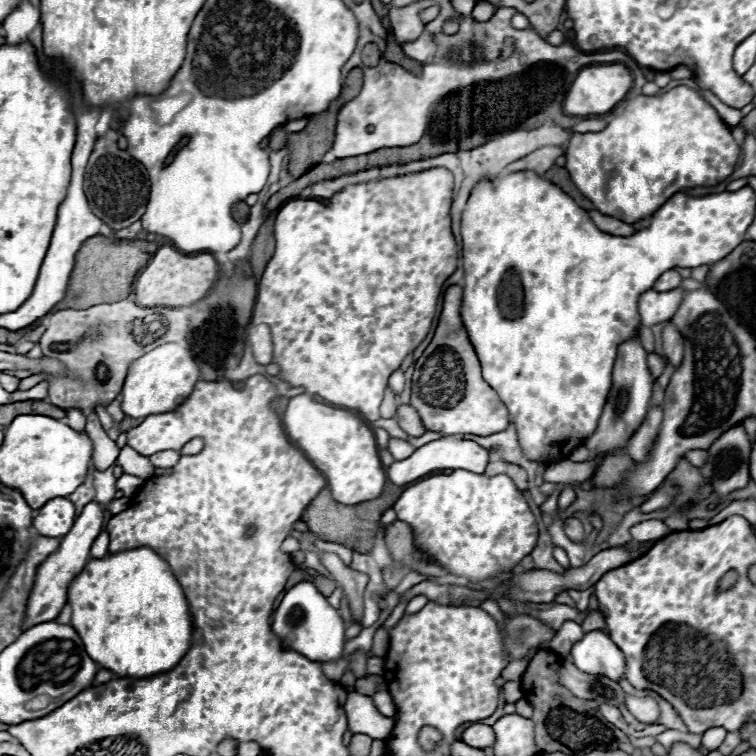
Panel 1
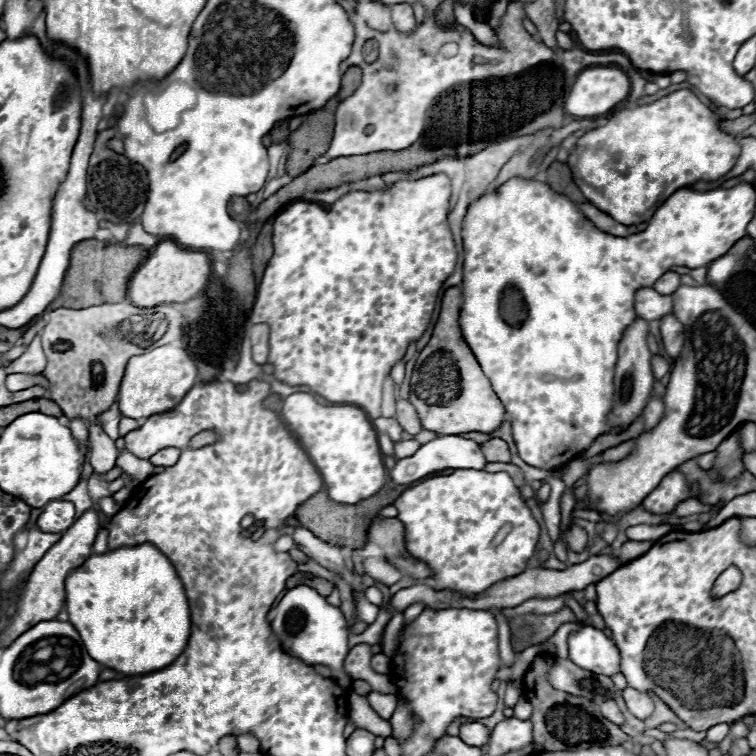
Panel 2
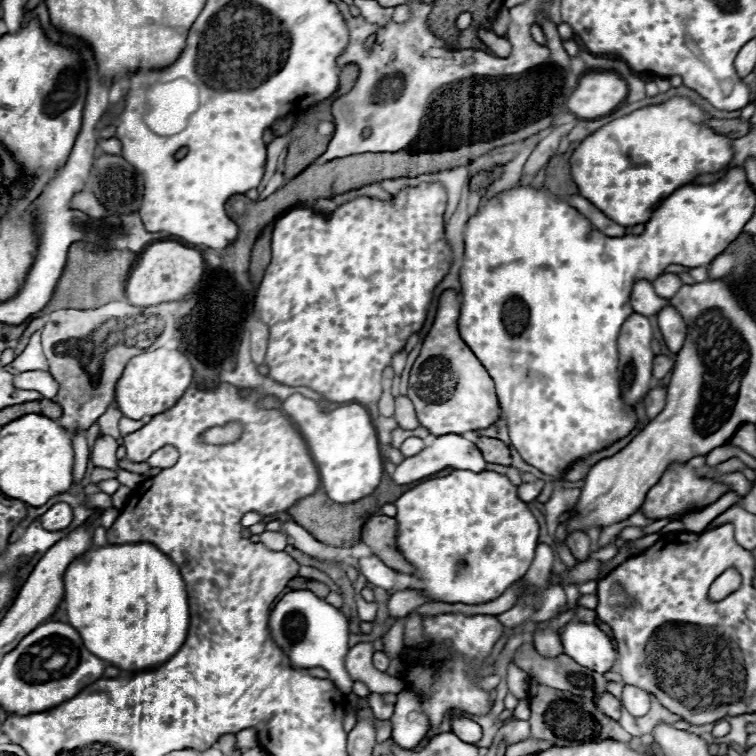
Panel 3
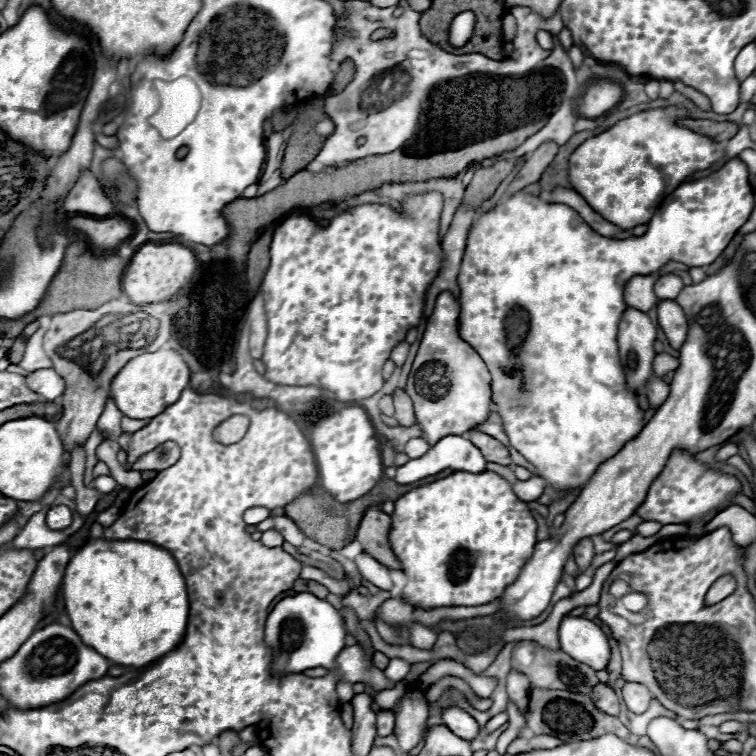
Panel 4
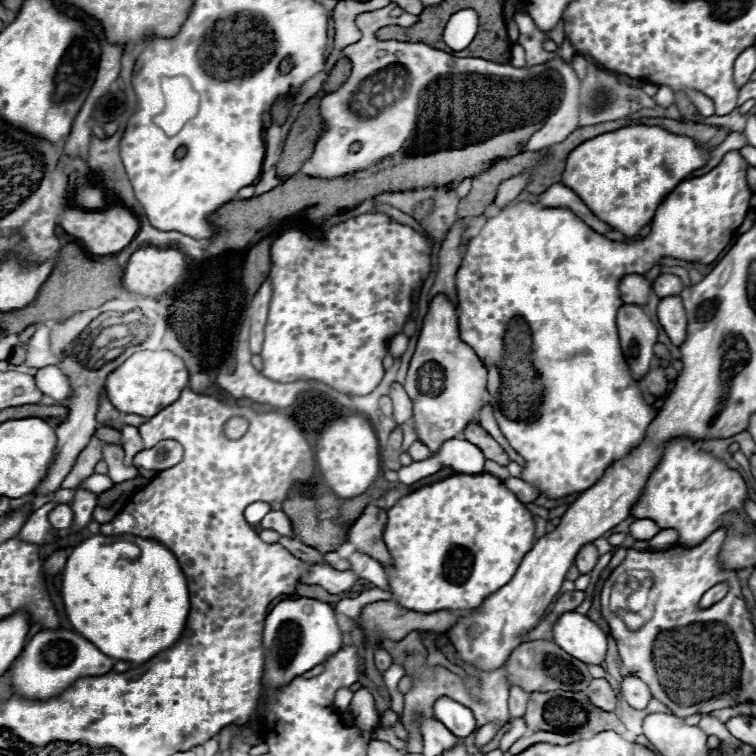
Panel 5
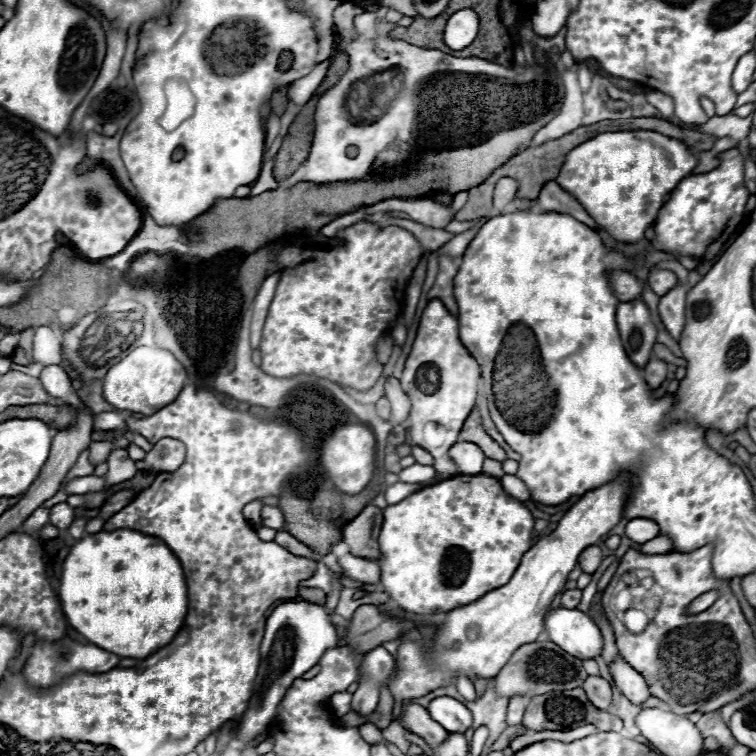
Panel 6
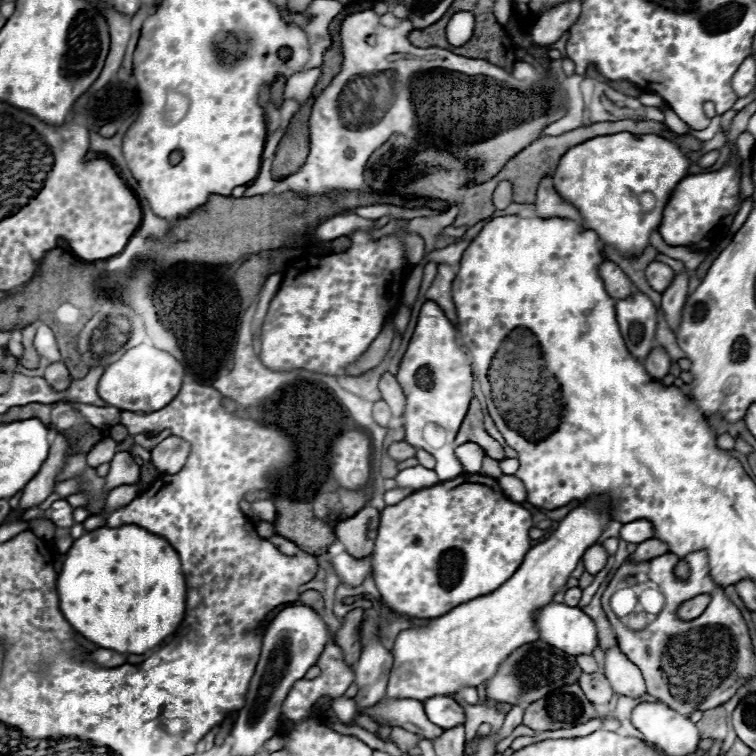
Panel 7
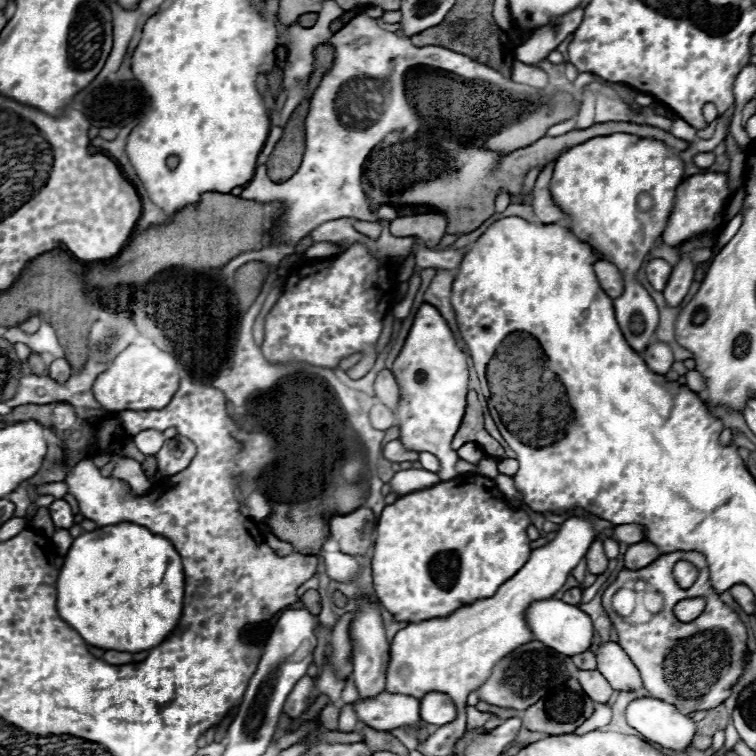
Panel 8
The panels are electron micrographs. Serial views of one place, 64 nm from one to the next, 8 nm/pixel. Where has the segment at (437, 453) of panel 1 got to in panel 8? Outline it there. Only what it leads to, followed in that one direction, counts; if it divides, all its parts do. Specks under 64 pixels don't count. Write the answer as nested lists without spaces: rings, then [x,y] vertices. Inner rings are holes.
[[[464,444],[462,448],[458,448],[458,456],[462,460],[466,460],[468,464],[474,464],[476,466],[484,458],[484,452],[476,444]],[[424,468],[400,470],[390,480],[390,486],[392,486],[392,492],[396,494],[410,494],[416,490],[424,490],[434,486],[434,472],[428,472]]]

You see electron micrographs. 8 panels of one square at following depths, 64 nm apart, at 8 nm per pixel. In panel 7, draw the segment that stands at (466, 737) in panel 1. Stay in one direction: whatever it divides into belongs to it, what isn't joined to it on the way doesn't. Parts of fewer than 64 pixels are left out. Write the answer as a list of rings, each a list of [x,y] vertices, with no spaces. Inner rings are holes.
[[[432,696],[424,700],[424,710],[430,722],[438,724],[440,728],[454,728],[466,722],[464,708],[450,696]]]

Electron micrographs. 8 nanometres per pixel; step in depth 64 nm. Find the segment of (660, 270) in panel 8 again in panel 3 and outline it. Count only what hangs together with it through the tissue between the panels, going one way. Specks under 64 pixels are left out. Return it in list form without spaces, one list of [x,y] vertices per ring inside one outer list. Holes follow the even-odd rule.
[[[662,274],[652,284],[654,284],[656,294],[662,296],[662,298],[672,298],[678,292],[678,288],[682,286],[682,282],[676,274]]]

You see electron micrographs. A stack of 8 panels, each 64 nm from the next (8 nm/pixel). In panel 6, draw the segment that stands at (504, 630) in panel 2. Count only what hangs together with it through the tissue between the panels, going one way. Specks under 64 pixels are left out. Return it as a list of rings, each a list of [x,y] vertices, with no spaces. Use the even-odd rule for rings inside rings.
[[[512,696],[510,706],[508,706],[508,724],[520,724],[524,708],[526,708],[526,698],[524,696]]]

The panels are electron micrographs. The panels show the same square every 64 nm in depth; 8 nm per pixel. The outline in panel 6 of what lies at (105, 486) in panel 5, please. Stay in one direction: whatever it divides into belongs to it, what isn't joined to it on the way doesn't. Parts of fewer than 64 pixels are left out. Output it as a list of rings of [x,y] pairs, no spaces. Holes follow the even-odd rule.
[[[82,476],[72,480],[64,490],[68,494],[88,494],[88,492],[100,492],[106,486],[106,478],[104,476]]]

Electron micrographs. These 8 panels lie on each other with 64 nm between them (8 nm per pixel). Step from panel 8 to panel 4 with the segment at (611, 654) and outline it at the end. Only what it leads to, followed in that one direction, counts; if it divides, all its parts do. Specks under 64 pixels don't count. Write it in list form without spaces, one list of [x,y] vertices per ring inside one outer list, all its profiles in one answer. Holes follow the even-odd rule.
[[[626,682],[624,688],[622,688],[622,700],[626,704],[626,708],[634,714],[642,714],[646,712],[652,696],[648,692],[648,688],[644,688],[642,684],[632,684],[632,682]]]

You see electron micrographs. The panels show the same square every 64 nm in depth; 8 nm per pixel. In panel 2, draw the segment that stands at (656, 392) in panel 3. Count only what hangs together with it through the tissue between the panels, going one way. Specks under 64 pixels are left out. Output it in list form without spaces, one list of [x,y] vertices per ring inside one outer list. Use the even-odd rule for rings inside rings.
[[[652,396],[644,408],[644,432],[652,430],[660,422],[662,414],[664,414],[664,402]]]

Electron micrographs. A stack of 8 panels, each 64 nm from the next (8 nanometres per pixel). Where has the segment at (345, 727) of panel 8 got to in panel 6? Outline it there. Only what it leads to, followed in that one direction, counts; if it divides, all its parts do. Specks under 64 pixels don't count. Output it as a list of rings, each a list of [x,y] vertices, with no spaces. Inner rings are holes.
[[[336,692],[336,696],[334,696],[334,714],[344,716],[346,712],[350,712],[350,702],[352,702],[350,692]]]

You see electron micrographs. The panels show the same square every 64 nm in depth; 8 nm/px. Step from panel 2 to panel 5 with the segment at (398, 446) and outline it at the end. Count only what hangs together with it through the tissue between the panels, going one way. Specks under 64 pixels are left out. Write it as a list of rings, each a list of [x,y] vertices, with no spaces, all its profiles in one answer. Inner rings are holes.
[[[416,440],[416,442],[408,448],[408,454],[412,456],[412,460],[426,460],[432,452],[430,452],[422,442],[418,442],[418,440]]]

